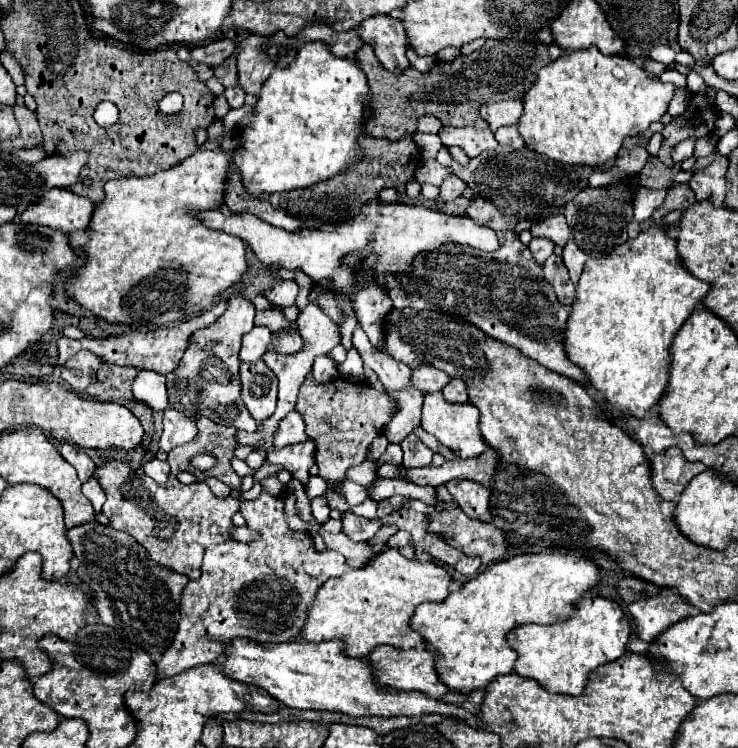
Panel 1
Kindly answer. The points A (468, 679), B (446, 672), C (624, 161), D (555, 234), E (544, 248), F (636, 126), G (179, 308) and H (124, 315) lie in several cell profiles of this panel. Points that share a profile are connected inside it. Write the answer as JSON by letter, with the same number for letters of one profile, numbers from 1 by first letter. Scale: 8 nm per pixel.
{"A":1,"B":1,"C":2,"D":3,"E":4,"F":5,"G":6,"H":6}

